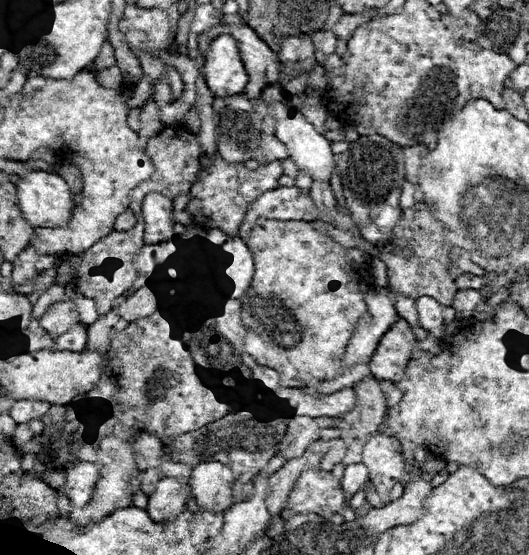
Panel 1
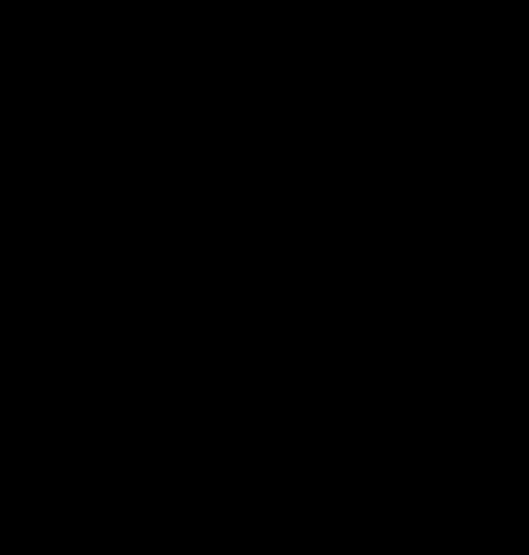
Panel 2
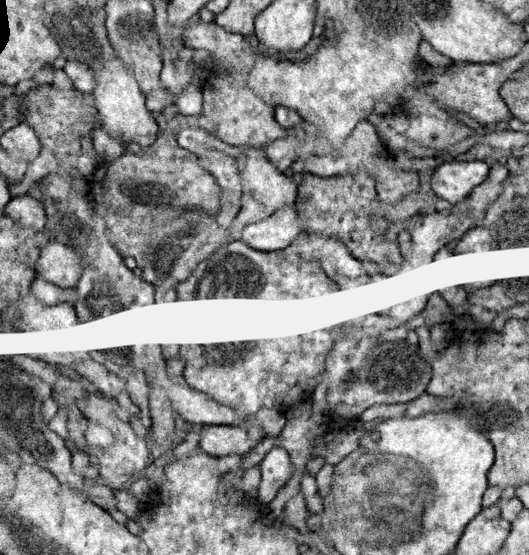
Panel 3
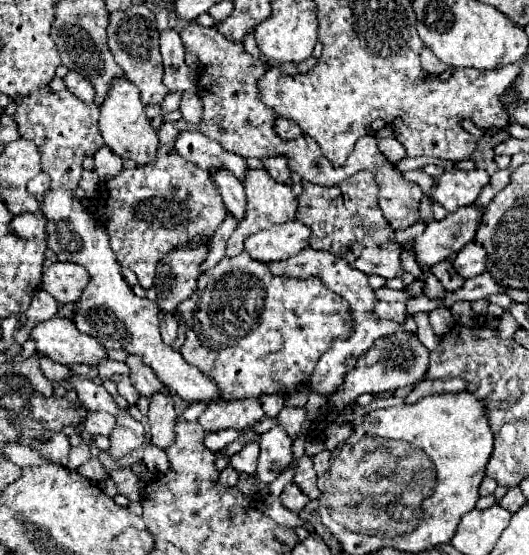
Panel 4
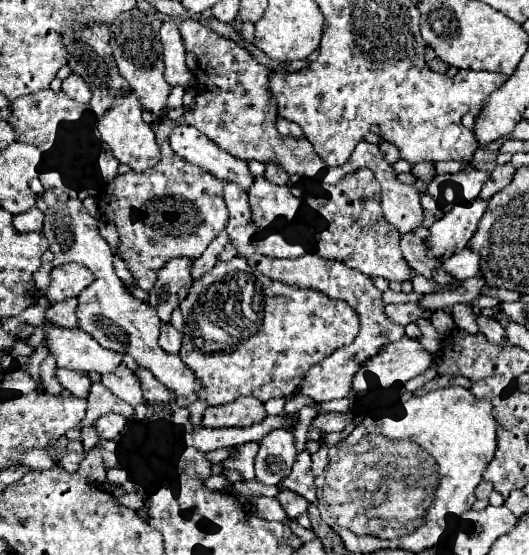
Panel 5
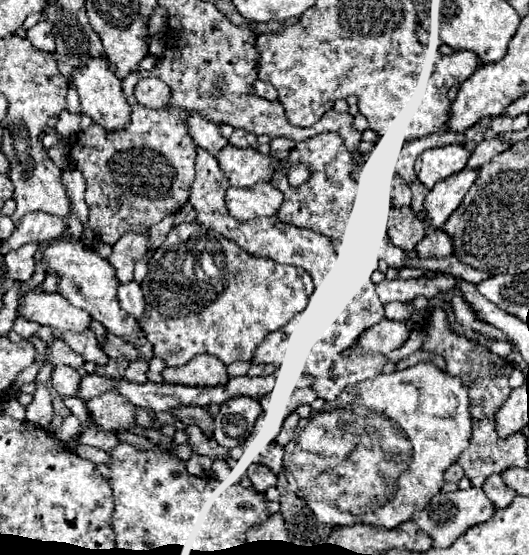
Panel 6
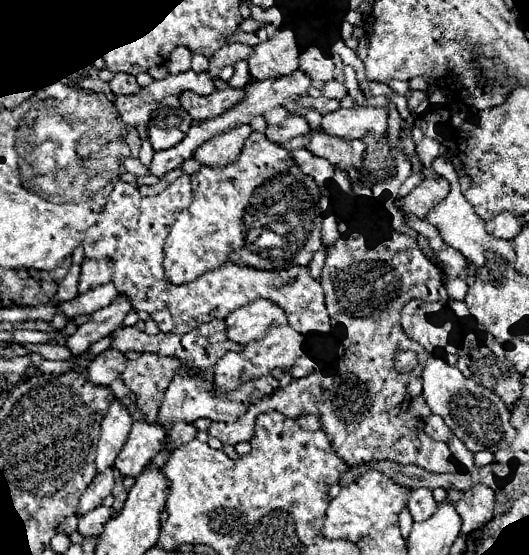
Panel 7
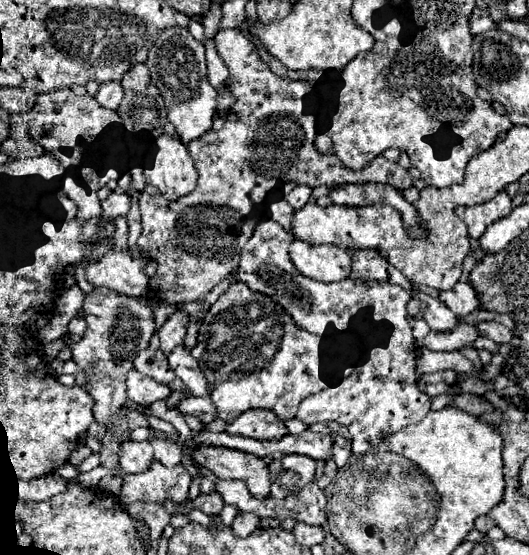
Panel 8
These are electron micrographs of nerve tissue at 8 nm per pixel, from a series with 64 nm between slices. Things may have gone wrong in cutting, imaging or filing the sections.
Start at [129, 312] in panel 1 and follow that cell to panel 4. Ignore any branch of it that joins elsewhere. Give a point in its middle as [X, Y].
[232, 190]

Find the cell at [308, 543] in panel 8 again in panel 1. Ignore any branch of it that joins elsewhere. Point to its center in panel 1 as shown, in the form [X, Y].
[464, 302]

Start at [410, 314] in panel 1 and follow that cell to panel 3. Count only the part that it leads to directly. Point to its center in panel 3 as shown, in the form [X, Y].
[253, 458]

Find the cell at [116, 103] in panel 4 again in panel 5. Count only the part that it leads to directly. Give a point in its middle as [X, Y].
[133, 142]

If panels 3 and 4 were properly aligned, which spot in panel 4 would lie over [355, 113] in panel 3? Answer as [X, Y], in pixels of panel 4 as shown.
[356, 126]

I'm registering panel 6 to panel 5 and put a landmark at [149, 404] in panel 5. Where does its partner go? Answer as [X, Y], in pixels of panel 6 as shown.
[105, 356]

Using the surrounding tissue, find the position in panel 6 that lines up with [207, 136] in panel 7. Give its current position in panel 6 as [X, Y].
[211, 390]

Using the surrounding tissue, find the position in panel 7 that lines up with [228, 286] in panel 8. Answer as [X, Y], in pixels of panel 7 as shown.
[317, 251]

